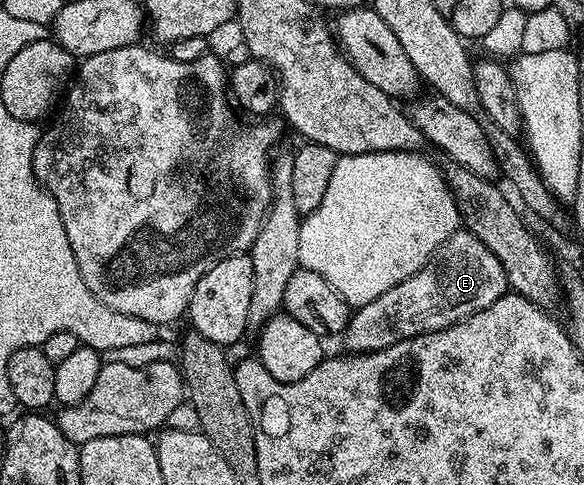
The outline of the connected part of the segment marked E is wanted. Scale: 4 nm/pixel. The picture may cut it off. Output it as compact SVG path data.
M458 230L436 252L427 266L406 282L380 294L373 302L359 305L342 336L349 353L377 352L398 341L436 333L472 313L492 305L507 293L508 279L490 249L467 230Z

